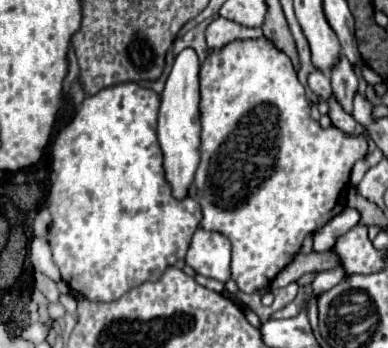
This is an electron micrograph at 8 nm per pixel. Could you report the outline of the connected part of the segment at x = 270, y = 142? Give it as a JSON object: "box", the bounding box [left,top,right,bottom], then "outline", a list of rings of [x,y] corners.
{"box":[194,38,368,292],"outline":[[[252,38],[252,40],[232,40],[224,48],[214,50],[208,54],[208,58],[202,64],[200,70],[200,112],[202,112],[202,144],[200,144],[200,166],[196,170],[194,188],[196,188],[196,200],[202,208],[202,222],[200,226],[204,230],[216,230],[224,234],[232,244],[232,278],[236,280],[238,288],[242,292],[256,292],[264,286],[268,286],[276,274],[292,262],[292,258],[298,254],[302,240],[316,230],[320,230],[324,224],[328,224],[334,216],[338,216],[346,208],[346,192],[350,186],[350,172],[352,166],[362,160],[368,154],[368,134],[344,134],[344,130],[330,126],[322,128],[316,120],[310,118],[310,106],[304,94],[304,86],[300,84],[296,70],[290,62],[290,58],[272,46],[268,38]]]}

